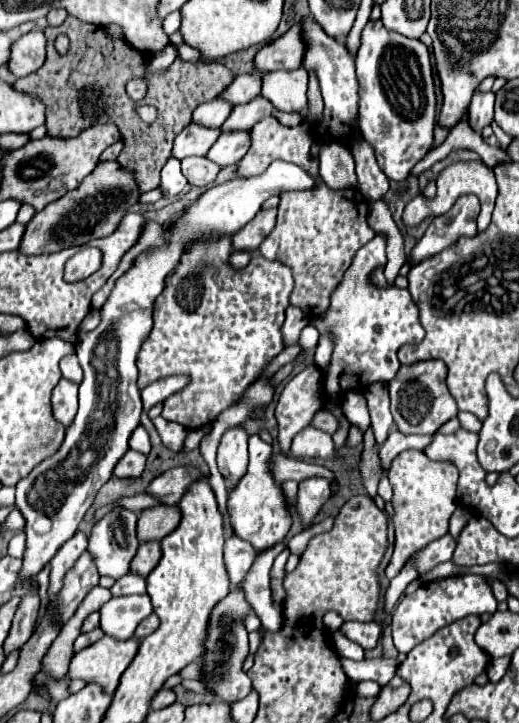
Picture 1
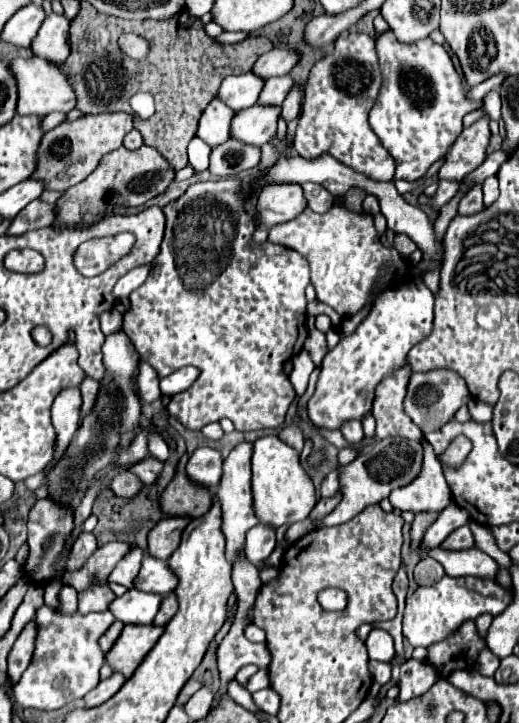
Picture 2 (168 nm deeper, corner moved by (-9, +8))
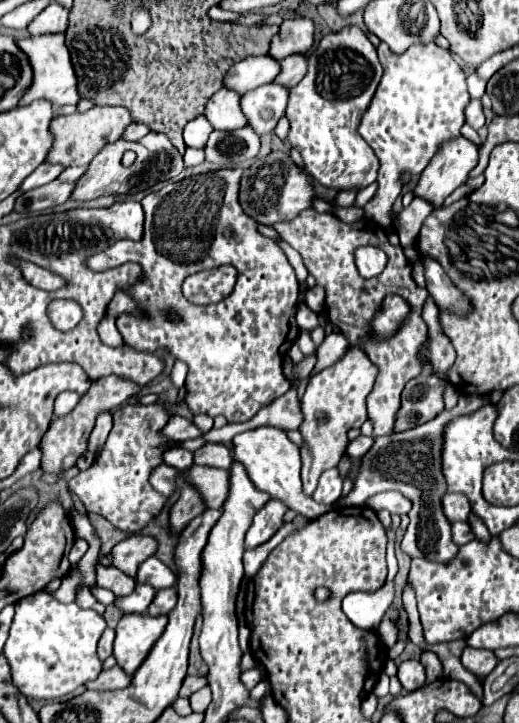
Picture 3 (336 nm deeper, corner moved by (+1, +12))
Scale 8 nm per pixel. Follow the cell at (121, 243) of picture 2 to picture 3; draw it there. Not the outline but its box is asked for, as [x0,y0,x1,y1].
[86,168,300,422]

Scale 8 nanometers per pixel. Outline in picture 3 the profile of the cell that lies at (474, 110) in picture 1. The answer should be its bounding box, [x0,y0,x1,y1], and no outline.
[416,136,478,208]

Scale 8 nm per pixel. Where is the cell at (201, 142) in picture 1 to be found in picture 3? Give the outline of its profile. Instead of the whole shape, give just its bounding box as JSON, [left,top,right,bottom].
[204,88,246,130]

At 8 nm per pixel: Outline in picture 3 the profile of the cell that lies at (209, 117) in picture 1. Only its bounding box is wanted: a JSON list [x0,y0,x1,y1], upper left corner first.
[224,56,280,94]

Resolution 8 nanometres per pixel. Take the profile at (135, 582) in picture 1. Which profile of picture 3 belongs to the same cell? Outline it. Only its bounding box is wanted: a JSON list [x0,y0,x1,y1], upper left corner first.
[136,556,176,590]

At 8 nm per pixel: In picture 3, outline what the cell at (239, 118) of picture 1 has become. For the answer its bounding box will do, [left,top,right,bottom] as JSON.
[274,54,306,88]

